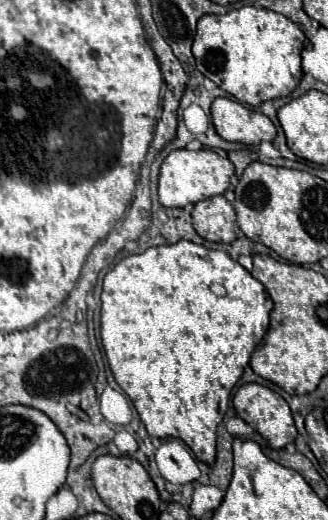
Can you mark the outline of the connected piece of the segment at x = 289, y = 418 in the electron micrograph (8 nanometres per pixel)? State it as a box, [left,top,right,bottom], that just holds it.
[233,383,297,449]

